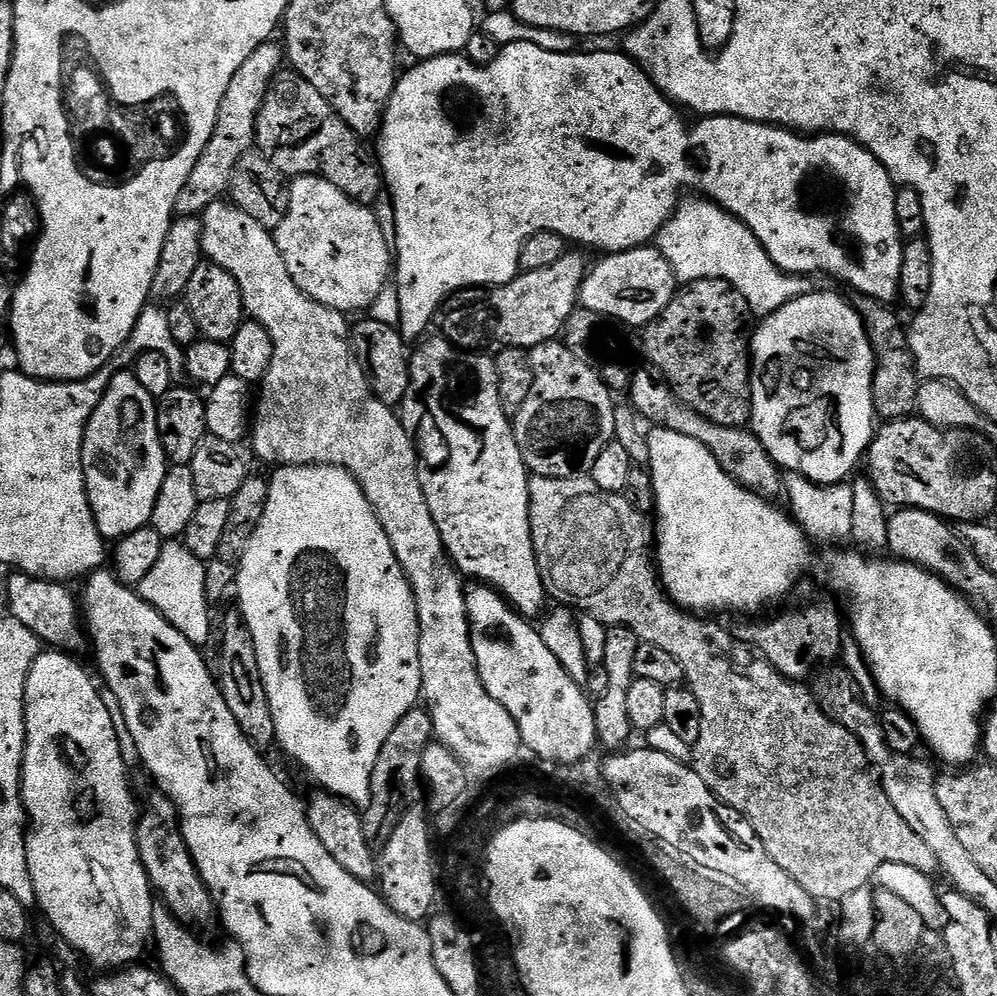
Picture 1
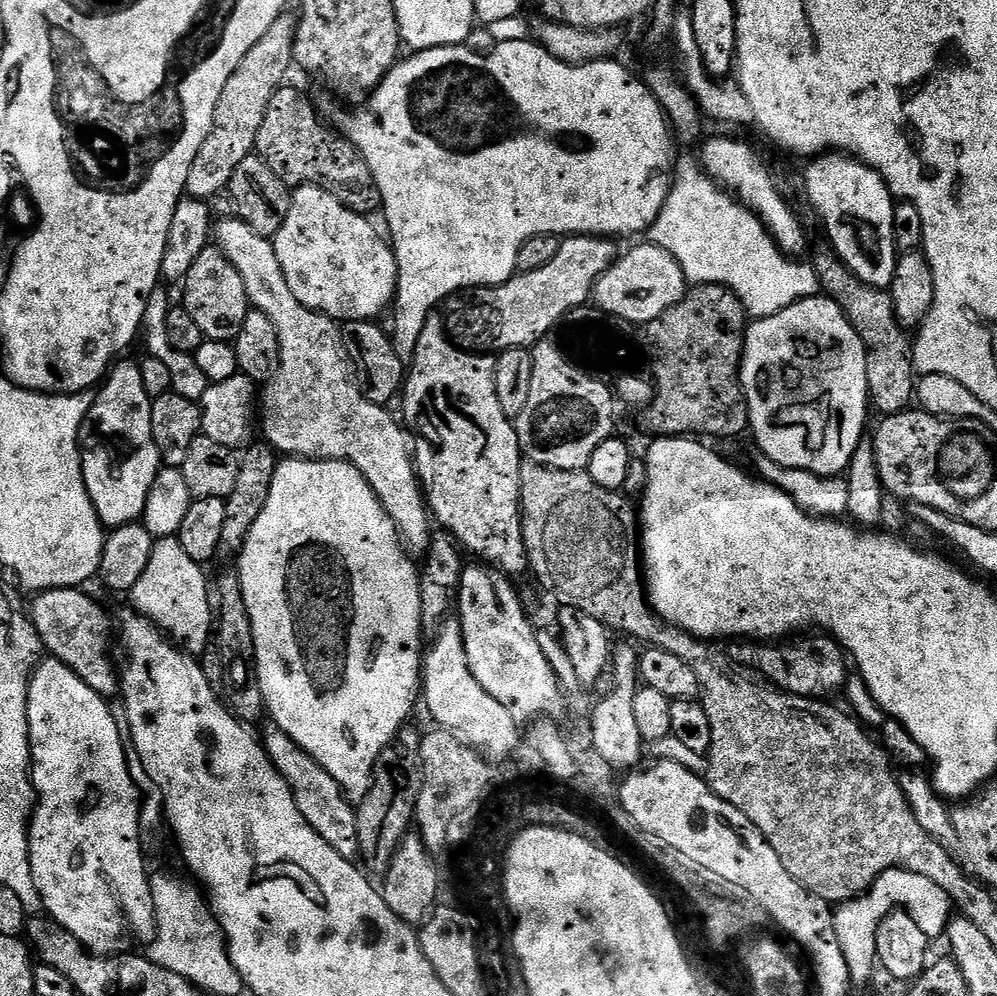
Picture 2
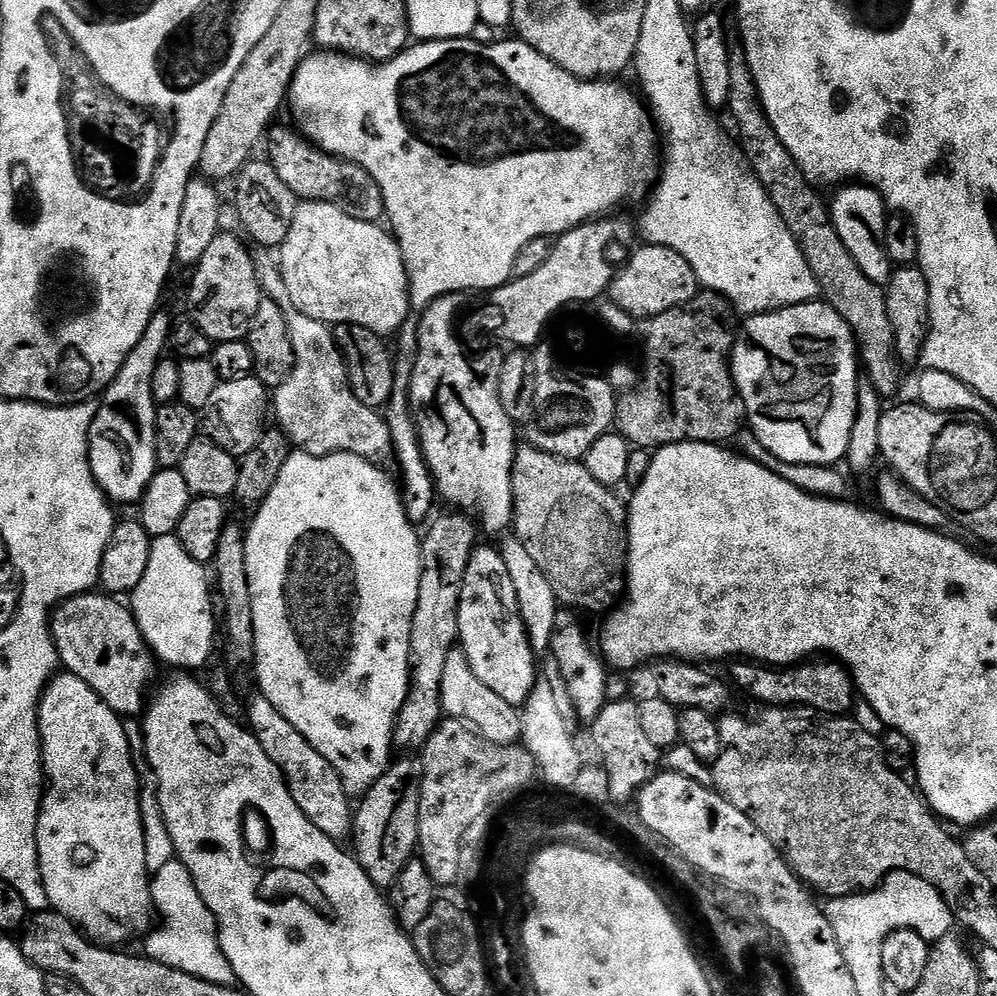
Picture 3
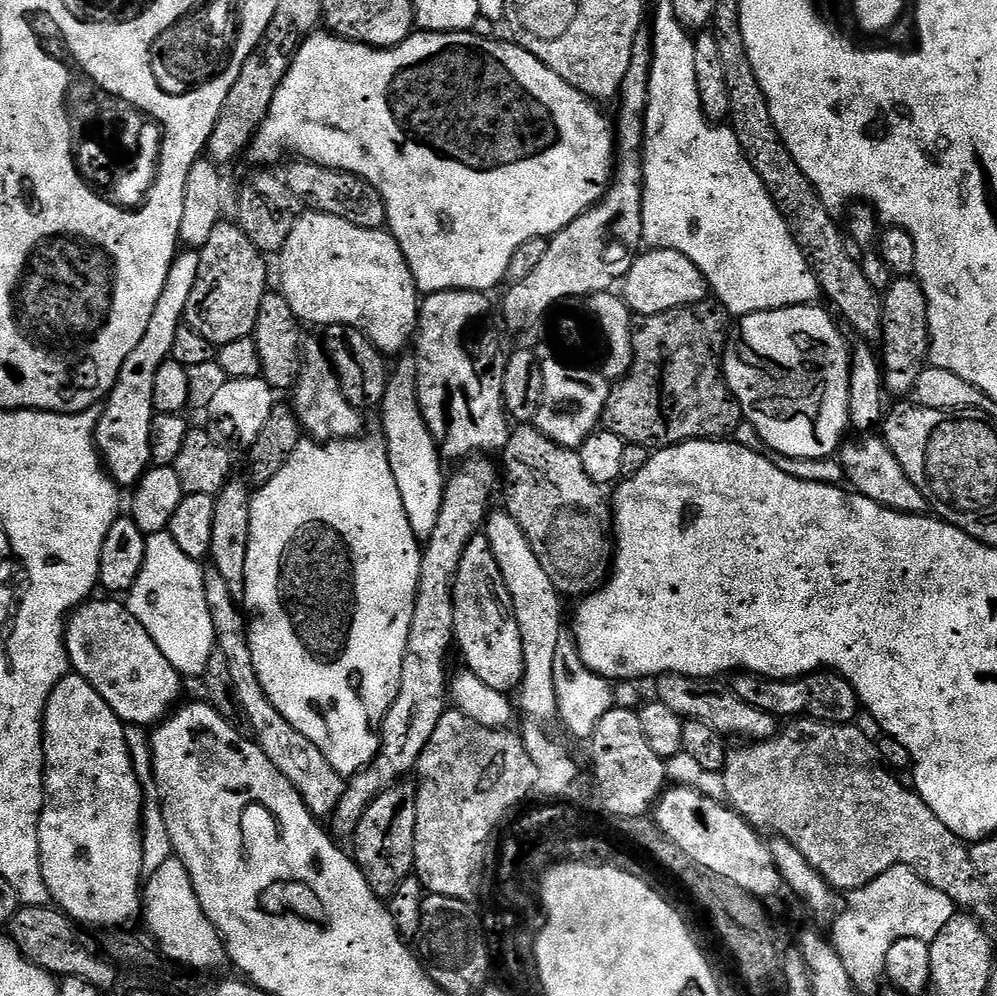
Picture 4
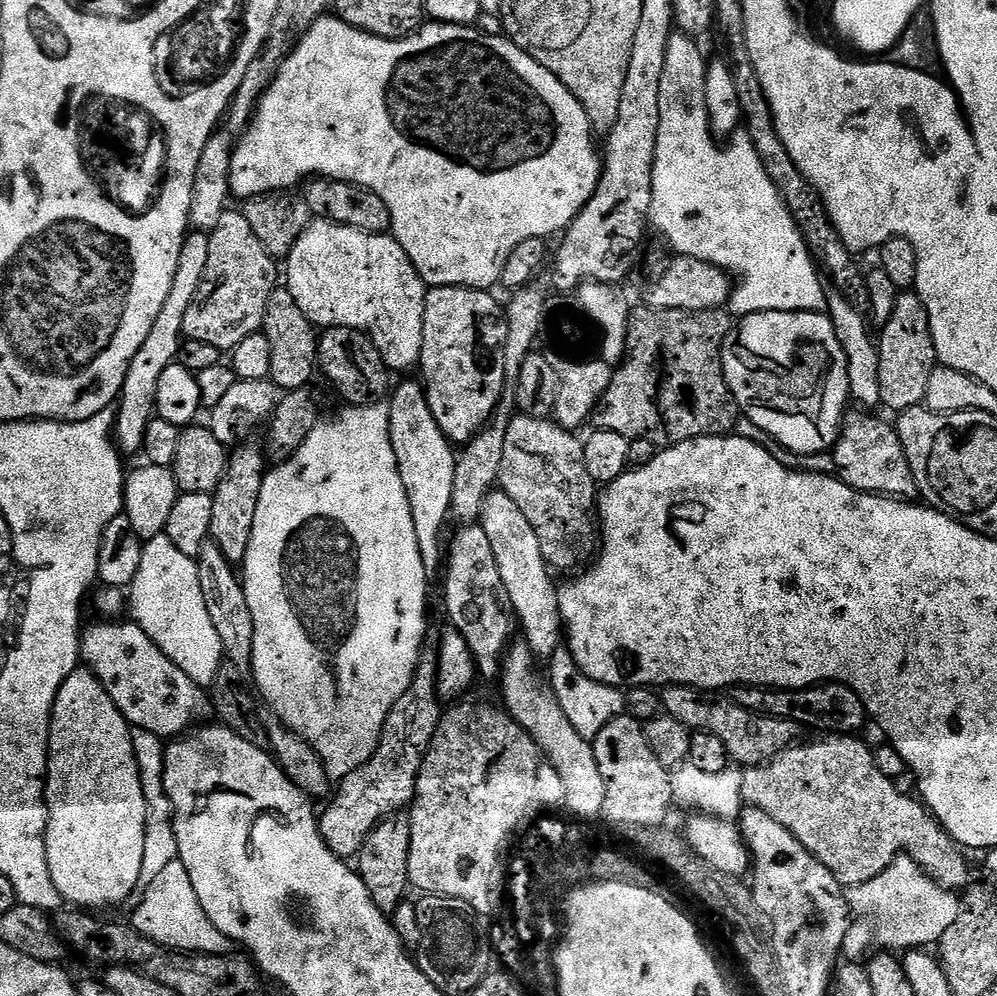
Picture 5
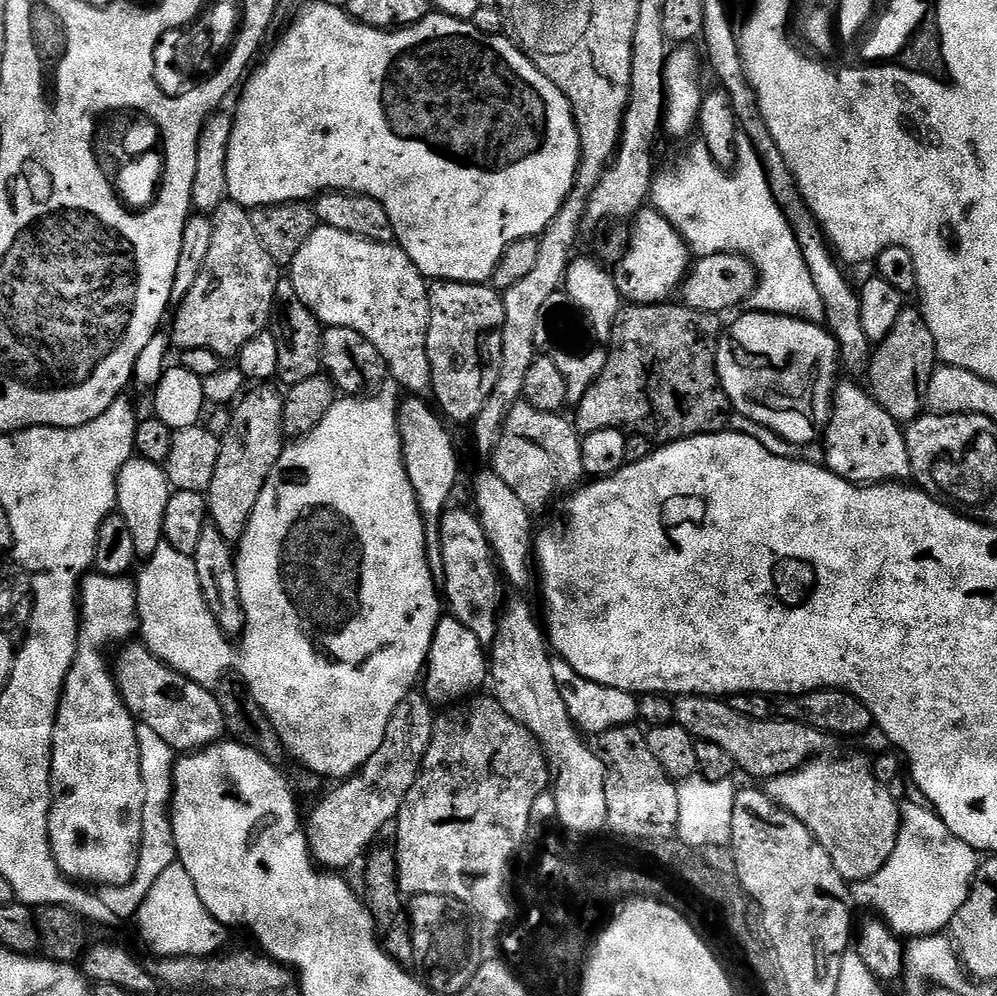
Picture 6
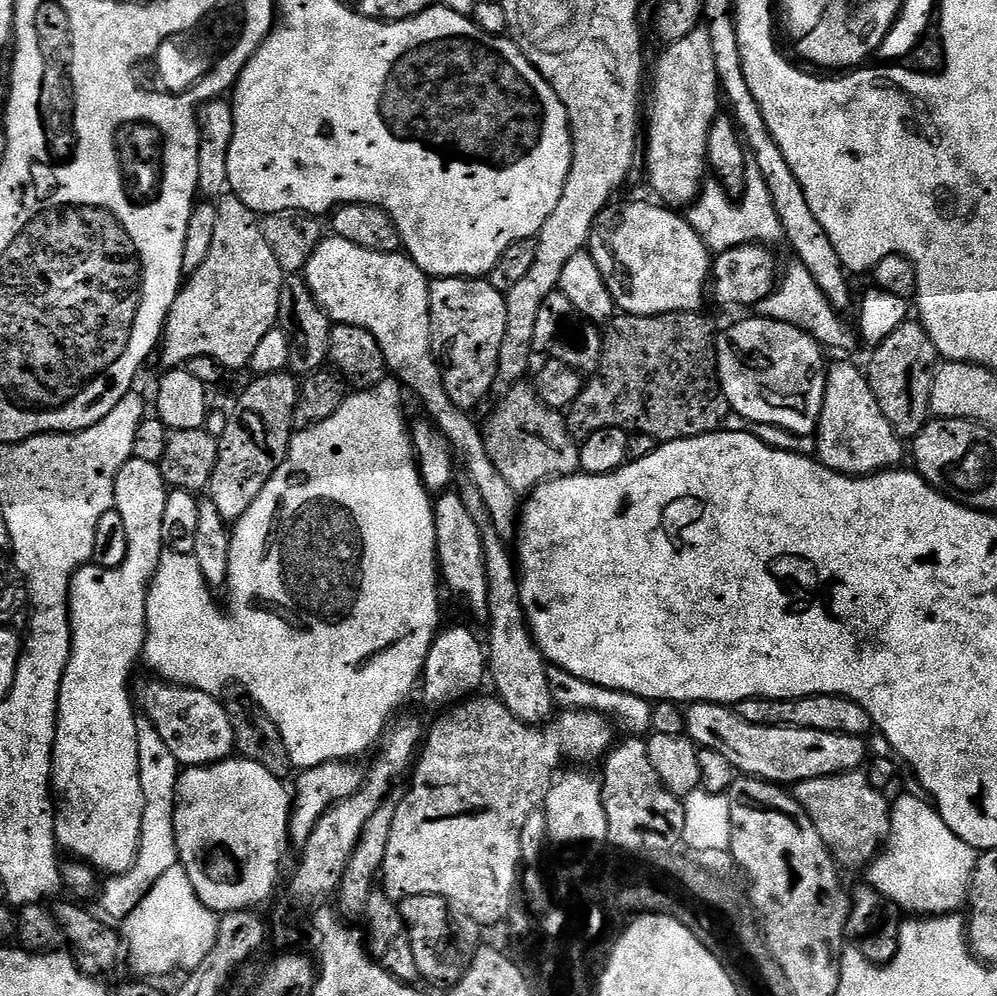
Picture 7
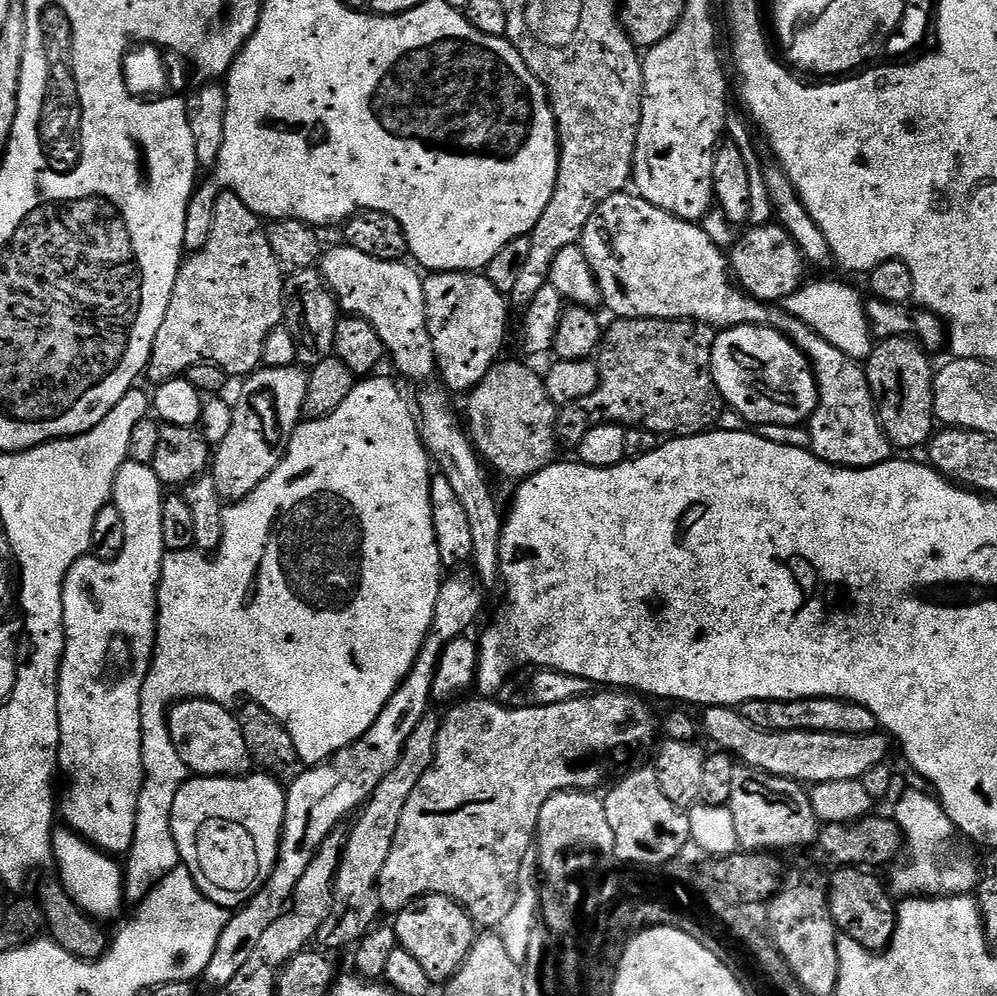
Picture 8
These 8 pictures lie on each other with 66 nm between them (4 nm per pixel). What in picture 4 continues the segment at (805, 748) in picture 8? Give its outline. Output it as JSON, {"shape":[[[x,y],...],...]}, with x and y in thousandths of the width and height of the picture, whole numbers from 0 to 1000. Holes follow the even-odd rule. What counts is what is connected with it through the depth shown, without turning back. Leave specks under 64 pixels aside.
{"shape":[[[667,677],[657,684],[657,702],[663,707],[672,709],[676,717],[686,723],[703,723],[708,729],[716,729],[727,741],[743,739],[746,745],[772,743],[780,734],[779,720],[772,715],[765,715],[756,709],[748,709],[740,697],[736,697],[729,686],[718,683],[701,683],[684,677]]]}

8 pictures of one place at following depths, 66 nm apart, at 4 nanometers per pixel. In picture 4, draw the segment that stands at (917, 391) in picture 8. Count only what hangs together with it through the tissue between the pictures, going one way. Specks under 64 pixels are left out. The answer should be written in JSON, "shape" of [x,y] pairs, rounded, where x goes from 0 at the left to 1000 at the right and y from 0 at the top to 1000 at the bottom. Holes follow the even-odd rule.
{"shape":[[[899,279],[891,286],[886,294],[887,314],[885,315],[885,368],[887,371],[887,389],[899,400],[907,398],[918,391],[921,384],[921,376],[932,364],[931,348],[933,339],[933,327],[931,326],[931,304],[929,295],[925,291],[922,280]]]}

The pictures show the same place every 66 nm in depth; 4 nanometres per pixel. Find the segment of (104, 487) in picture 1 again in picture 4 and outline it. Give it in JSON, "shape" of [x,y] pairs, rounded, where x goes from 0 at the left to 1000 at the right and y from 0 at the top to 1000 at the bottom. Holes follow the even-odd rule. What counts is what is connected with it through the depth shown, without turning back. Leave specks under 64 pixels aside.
{"shape":[[[197,251],[182,252],[173,262],[171,275],[166,275],[166,287],[162,287],[162,296],[158,299],[158,307],[154,307],[154,315],[150,315],[150,323],[146,323],[146,335],[142,335],[142,343],[134,347],[130,359],[122,363],[118,384],[108,395],[103,407],[96,429],[96,448],[100,451],[100,460],[109,478],[117,487],[139,486],[152,466],[150,424],[154,417],[154,380],[158,377],[158,369],[171,360],[175,338],[181,326],[186,324],[185,312],[195,292],[195,283],[199,283],[200,266],[201,254]]]}

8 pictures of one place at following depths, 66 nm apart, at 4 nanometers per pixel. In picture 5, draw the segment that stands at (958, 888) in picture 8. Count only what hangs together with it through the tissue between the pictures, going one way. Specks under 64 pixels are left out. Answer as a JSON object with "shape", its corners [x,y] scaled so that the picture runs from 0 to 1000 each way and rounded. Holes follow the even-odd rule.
{"shape":[[[908,858],[900,859],[893,870],[881,878],[881,882],[858,889],[856,896],[859,897],[854,897],[853,908],[857,913],[857,923],[851,929],[846,955],[855,966],[866,965],[878,952],[927,954],[942,949],[945,938],[949,938],[957,922],[961,922],[964,906],[958,895],[943,891]]]}

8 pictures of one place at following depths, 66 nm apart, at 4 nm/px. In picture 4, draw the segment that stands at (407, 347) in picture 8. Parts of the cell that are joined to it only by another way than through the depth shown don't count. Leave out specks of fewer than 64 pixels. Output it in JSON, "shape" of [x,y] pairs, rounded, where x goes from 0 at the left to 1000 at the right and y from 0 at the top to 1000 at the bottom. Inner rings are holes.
{"shape":[[[309,211],[291,231],[279,261],[280,292],[291,303],[298,321],[306,326],[355,327],[389,359],[404,354],[408,350],[405,348],[414,344],[421,323],[423,294],[392,233],[367,231],[347,223],[347,219]],[[508,512],[494,513],[486,523],[485,537],[491,544],[492,552],[504,573],[505,583],[512,593],[517,619],[520,621],[520,633],[524,640],[526,665],[526,680],[520,695],[528,695],[534,683],[538,689],[552,689],[552,697],[557,697],[556,691],[556,660],[560,648],[560,639],[566,632],[564,626],[564,600],[552,582],[547,570],[536,556],[534,545],[528,540],[527,533],[516,519]]]}

